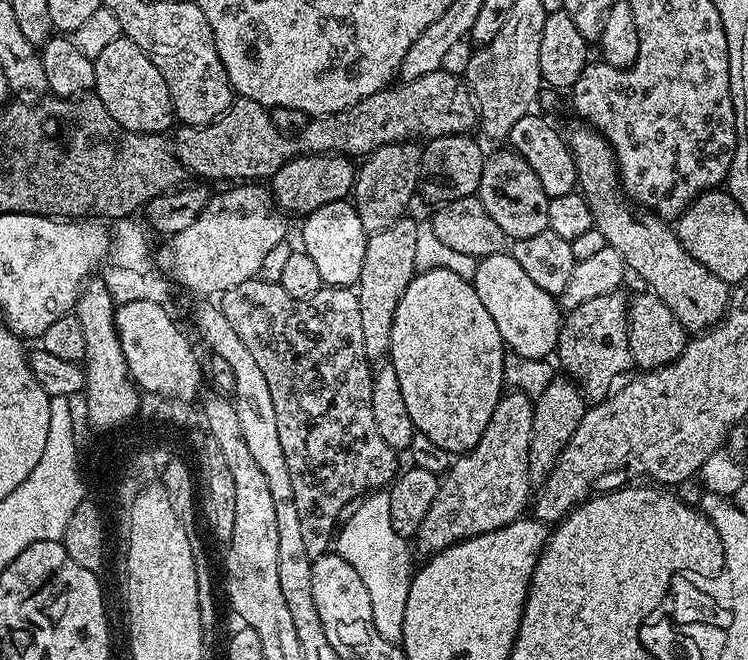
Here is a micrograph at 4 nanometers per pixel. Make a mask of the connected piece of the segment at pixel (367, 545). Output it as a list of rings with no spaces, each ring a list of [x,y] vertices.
[[[376,490],[365,495],[347,516],[335,533],[335,551],[346,558],[354,570],[358,570],[358,578],[362,578],[366,585],[378,634],[393,642],[403,641],[402,622],[406,618],[406,598],[412,585],[414,563],[412,564],[412,556],[408,553],[409,541],[392,525],[387,491]]]

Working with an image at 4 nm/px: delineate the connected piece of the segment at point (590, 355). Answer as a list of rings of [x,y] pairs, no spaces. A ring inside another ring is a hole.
[[[617,290],[602,294],[600,298],[590,298],[590,302],[582,302],[563,317],[560,326],[555,355],[560,356],[560,364],[564,367],[563,375],[576,382],[584,380],[582,391],[592,402],[605,399],[617,383],[616,376],[623,377],[623,372],[633,367],[628,345],[630,300],[622,293],[623,291]]]

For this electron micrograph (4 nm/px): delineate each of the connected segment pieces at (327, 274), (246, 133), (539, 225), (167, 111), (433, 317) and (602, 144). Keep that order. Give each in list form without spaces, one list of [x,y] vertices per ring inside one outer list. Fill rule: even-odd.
[[[347,199],[326,202],[318,210],[303,217],[300,228],[302,251],[310,254],[318,274],[322,274],[325,285],[334,288],[352,288],[362,274],[362,258],[366,258],[366,242],[369,233],[365,232],[362,220],[358,218],[355,203]]]
[[[448,71],[431,72],[422,74],[422,78],[393,83],[338,114],[309,119],[305,127],[293,136],[280,131],[271,120],[269,109],[240,96],[233,99],[228,109],[214,122],[200,128],[181,127],[174,151],[182,167],[196,175],[193,177],[208,182],[264,182],[297,154],[339,154],[363,158],[387,144],[403,144],[420,138],[416,136],[424,136],[425,141],[436,136],[462,136],[477,127],[476,101],[463,79]]]
[[[505,150],[487,157],[482,166],[482,182],[478,193],[482,206],[490,213],[490,218],[498,222],[502,234],[509,241],[530,238],[534,234],[542,234],[548,228],[548,202],[550,197],[542,190],[542,182],[538,182],[538,174],[530,170],[526,158],[518,153]]]
[[[127,38],[110,42],[110,46],[96,56],[94,63],[94,95],[100,99],[102,106],[106,106],[106,110],[110,110],[110,118],[114,118],[114,122],[131,132],[167,133],[167,128],[174,124],[174,113],[166,78],[162,78],[158,66],[150,62],[150,58],[137,44]]]
[[[441,267],[417,272],[412,277],[410,286],[406,286],[406,294],[402,294],[402,298],[398,302],[398,310],[394,314],[390,363],[394,366],[394,374],[398,374],[398,383],[402,386],[402,399],[406,402],[406,410],[419,435],[432,439],[436,445],[442,446],[442,450],[453,454],[463,454],[472,449],[478,442],[478,438],[482,438],[482,430],[486,430],[486,422],[490,422],[490,414],[494,414],[494,406],[498,406],[501,395],[505,391],[505,355],[506,349],[502,334],[498,334],[498,326],[494,326],[494,318],[490,318],[486,306],[482,306],[482,301],[478,299],[478,294],[474,290],[471,280],[459,277],[454,271]]]
[[[579,127],[572,133],[567,133],[568,149],[571,150],[574,158],[578,190],[590,206],[594,227],[602,230],[605,245],[618,250],[618,254],[622,254],[627,271],[631,275],[633,272],[634,275],[641,276],[648,283],[645,285],[650,291],[658,298],[662,298],[662,302],[666,302],[666,306],[670,306],[670,314],[674,314],[674,318],[678,318],[678,322],[682,322],[685,332],[699,334],[709,331],[724,319],[724,312],[728,308],[730,285],[722,282],[722,278],[710,274],[710,270],[706,270],[706,266],[702,266],[702,262],[694,262],[694,258],[690,258],[690,254],[686,254],[686,250],[678,242],[671,223],[665,222],[654,212],[638,210],[637,205],[625,197],[619,185],[620,174],[616,167],[616,156],[612,153],[612,147],[608,145],[608,140],[594,128]]]

